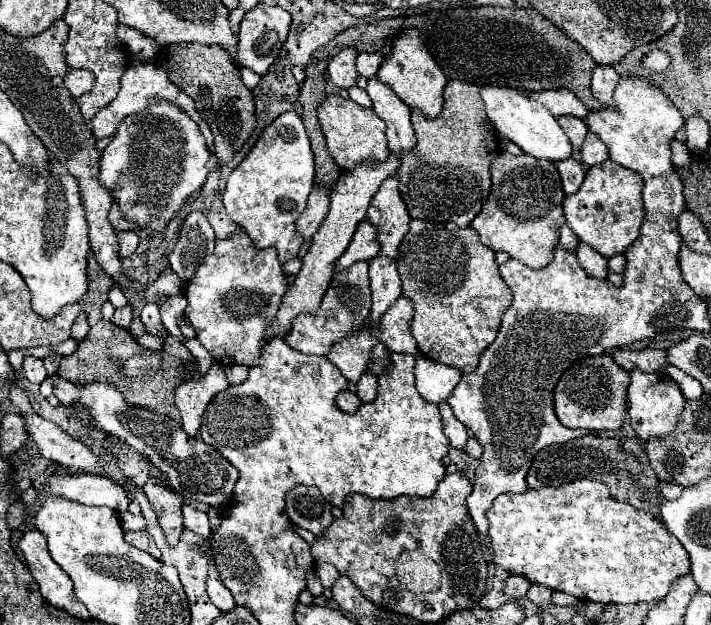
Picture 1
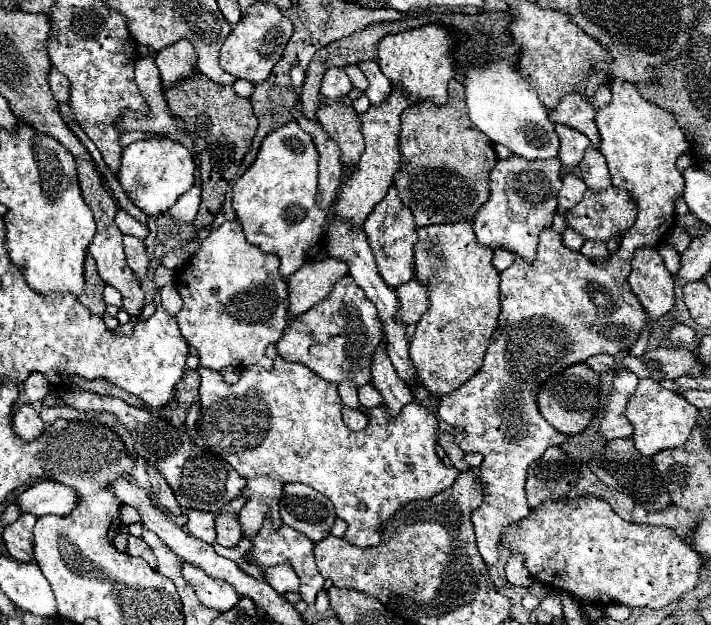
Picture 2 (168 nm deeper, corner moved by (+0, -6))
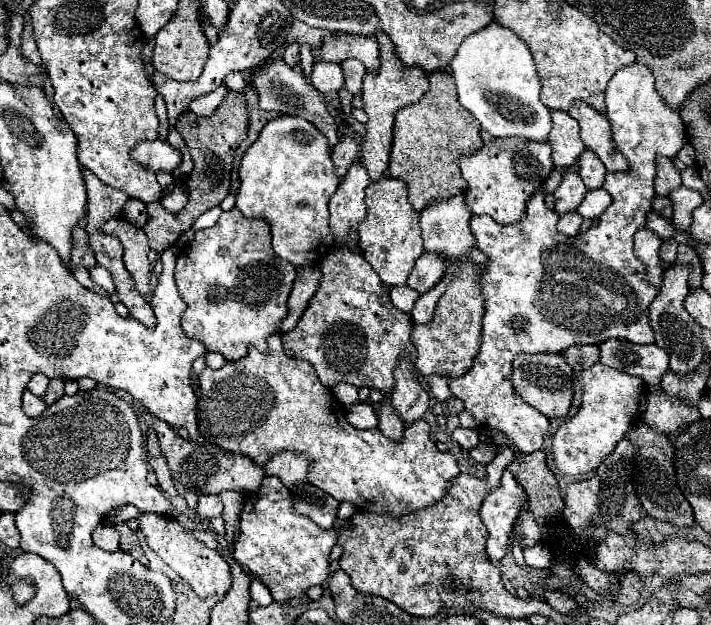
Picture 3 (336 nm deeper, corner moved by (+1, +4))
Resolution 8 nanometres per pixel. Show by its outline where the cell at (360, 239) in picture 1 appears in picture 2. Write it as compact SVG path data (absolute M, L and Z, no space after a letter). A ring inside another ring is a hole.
M324 258L320 262L304 264L294 276L288 278L290 312L298 316L330 294L334 284L348 274L348 264L340 258Z

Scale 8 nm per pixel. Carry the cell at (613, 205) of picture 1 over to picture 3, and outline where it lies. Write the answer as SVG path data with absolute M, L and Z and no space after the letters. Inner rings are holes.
M597 188L597 190L589 190L585 200L581 202L581 206L577 208L577 212L583 216L583 218L591 218L591 220L597 220L611 204L611 196L603 190L603 188Z

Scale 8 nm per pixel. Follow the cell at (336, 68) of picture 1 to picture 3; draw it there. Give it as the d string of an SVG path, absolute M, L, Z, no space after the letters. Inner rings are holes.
M315 62L313 72L311 72L311 84L321 92L339 92L343 88L343 74L339 64L329 64L329 62Z

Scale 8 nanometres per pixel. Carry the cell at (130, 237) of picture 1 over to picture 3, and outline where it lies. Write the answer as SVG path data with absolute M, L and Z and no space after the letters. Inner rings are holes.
M117 214L109 222L105 222L105 226L101 226L101 230L109 236L115 236L121 242L123 262L125 262L127 270L131 272L139 294L145 296L145 298L153 296L151 286L149 286L151 264L149 264L149 258L147 258L149 244L147 244L145 232L141 228L133 226L123 214Z

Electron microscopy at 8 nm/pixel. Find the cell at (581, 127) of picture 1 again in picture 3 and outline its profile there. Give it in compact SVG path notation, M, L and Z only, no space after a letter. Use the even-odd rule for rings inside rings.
M561 110L551 112L551 120L553 128L549 132L549 144L553 146L553 164L555 168L573 166L585 150L579 136L579 124L567 112Z

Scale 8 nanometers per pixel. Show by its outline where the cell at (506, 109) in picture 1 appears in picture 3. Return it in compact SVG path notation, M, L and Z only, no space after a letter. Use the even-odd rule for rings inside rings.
M491 22L483 30L467 36L459 46L447 72L457 86L459 104L467 108L495 138L521 136L533 142L547 142L551 130L551 112L539 100L539 78L527 44L513 30Z

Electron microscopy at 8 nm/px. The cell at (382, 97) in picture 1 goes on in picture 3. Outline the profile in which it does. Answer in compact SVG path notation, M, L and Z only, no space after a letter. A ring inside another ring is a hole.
M333 34L321 42L321 60L323 62L343 62L343 58L357 58L365 64L369 72L379 68L379 44L373 36L361 34Z

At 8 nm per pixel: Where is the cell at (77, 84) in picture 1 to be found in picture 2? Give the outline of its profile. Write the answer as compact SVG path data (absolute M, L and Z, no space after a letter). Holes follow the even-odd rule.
M56 68L50 70L50 90L54 92L54 98L60 102L60 104L68 104L70 102L70 82L66 76L62 76Z

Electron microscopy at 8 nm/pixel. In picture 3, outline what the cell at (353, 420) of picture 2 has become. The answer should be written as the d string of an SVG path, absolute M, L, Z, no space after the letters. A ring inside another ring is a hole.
M353 404L349 410L347 410L347 420L351 426L355 428L367 428L367 430L373 430L379 426L379 418L375 414L375 410L369 406L369 404Z

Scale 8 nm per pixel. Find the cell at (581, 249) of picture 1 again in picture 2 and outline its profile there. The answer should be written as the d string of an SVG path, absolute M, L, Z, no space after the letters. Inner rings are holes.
M568 228L568 230L562 234L562 240L564 240L564 244L566 244L570 250L574 250L574 252L580 252L580 248L584 246L584 238L578 236L572 228Z

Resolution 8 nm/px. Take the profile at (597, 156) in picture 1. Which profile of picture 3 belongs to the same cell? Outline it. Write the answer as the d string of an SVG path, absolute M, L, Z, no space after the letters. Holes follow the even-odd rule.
M585 150L579 158L579 176L583 178L585 186L589 190L601 188L605 174L607 174L607 170L605 170L603 162L591 150Z

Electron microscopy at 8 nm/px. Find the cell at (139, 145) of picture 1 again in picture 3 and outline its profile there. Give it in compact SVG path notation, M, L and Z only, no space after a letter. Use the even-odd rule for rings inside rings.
M153 140L153 142L141 142L137 150L133 150L133 158L137 162L145 162L153 172L173 172L181 164L181 152L175 150L167 140Z

